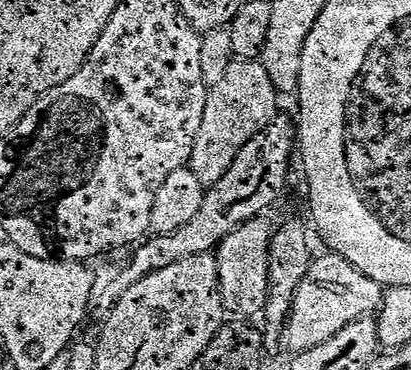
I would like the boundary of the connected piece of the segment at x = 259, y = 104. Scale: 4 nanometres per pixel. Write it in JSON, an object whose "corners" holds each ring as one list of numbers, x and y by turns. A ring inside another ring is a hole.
{"corners":[[239,56,225,68,225,76,217,80,207,91,205,117,201,120,201,128,197,132,197,144,193,144,191,169,197,172,204,187,212,186,237,160,237,152,264,130,270,122,274,122,279,110,280,91,276,89,262,61,251,56]]}

